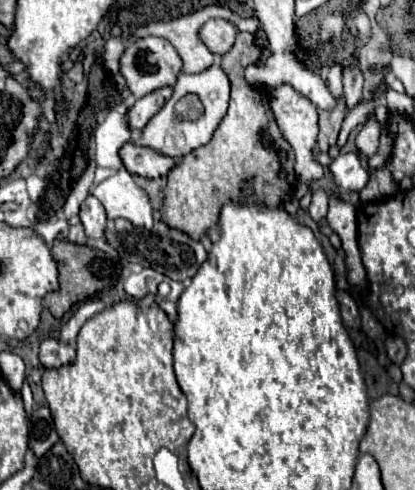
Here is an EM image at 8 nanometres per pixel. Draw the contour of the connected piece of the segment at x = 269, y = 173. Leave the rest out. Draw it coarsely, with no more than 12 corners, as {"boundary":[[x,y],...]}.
{"boundary":[[222,55],[230,107],[212,139],[168,173],[162,219],[192,239],[230,199],[282,203],[294,149],[244,69]]}

